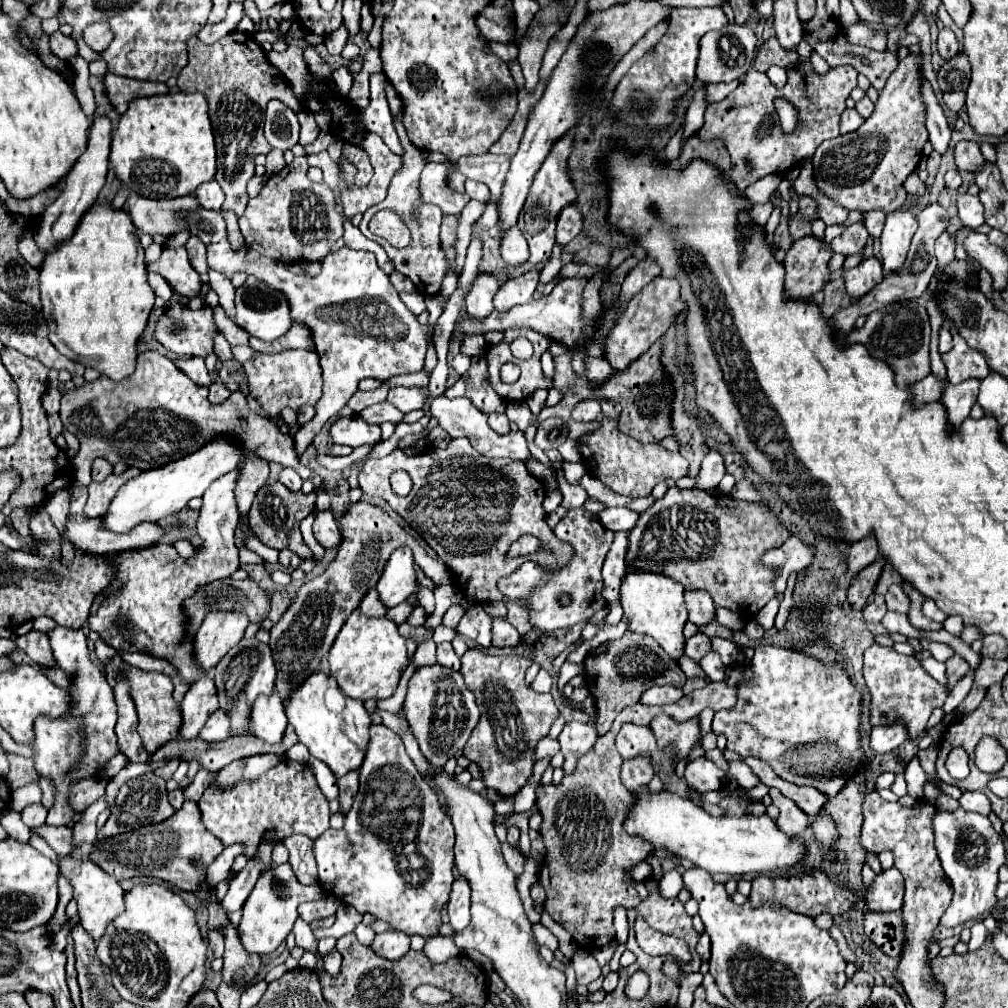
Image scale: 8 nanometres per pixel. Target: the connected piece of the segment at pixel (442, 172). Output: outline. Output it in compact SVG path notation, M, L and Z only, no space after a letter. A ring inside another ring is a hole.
M428 163L424 167L420 177L420 193L422 193L422 201L434 203L442 207L444 213L452 213L452 215L458 215L464 209L464 205L470 201L468 195L454 193L448 187L446 165L440 163Z

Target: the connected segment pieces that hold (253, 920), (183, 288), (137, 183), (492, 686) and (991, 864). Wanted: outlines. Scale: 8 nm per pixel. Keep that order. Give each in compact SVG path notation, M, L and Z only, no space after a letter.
M288 863L274 865L272 869L262 873L256 887L252 889L250 897L242 907L244 915L240 921L240 939L244 949L248 949L248 953L258 953L258 955L272 953L292 931L292 925L298 917L296 913L298 905L304 901L312 901L314 897L318 899L324 897L324 891L320 889L320 885L302 885L292 873L292 867Z
M164 247L162 257L156 263L148 265L148 269L160 273L172 285L172 289L182 297L194 297L200 293L202 287L200 275L192 269L184 247L178 249Z
M168 93L134 99L112 133L110 163L116 177L142 197L182 197L216 173L216 147L202 93Z
M474 647L462 655L460 673L466 679L466 687L476 695L476 705L480 709L480 721L476 729L472 731L468 745L464 747L464 755L482 769L482 779L486 787L494 787L502 795L514 793L526 785L534 767L534 757L532 757L534 747L542 737L546 737L548 729L560 715L550 693L536 693L528 689L528 685L524 683L526 669L530 665L532 665L532 659L524 655L486 655Z
M938 809L934 817L934 833L938 857L954 887L954 899L942 915L940 925L952 929L956 925L964 925L982 915L988 915L990 909L998 903L998 869L1006 863L1006 849L1002 837L994 831L988 817L964 809L956 809L952 813Z

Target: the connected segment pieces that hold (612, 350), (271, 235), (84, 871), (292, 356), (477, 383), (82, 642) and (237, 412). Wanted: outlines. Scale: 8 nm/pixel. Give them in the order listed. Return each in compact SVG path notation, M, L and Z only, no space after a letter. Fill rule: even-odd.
M656 277L652 279L638 295L634 295L622 313L622 317L616 321L614 329L606 337L606 359L614 369L626 369L628 363L632 363L636 357L640 357L644 351L650 349L672 325L672 319L676 313L684 311L684 301L680 299L680 285L676 279Z
M294 157L280 173L272 175L258 197L248 201L240 217L240 231L248 249L280 261L318 261L328 255L332 245L342 237L342 217L334 209L334 195L326 183L312 183L306 177L308 157Z
M64 855L58 857L58 871L62 877L66 877L74 889L74 899L78 903L78 917L82 927L92 935L94 941L98 941L106 929L106 925L124 911L124 891L118 885L114 877L104 873L94 861L80 859L76 855Z
M286 349L286 351L274 353L274 355L256 353L242 367L248 377L250 395L260 403L264 413L270 417L280 417L282 409L286 409L286 407L290 407L292 411L298 411L304 405L314 407L316 401L320 401L322 373L320 373L318 355L314 351Z
M474 357L472 367L460 381L452 387L446 387L444 397L468 397L482 413L506 413L506 403L502 397L490 387L486 377L486 361L482 357Z
M56 627L48 633L52 655L56 665L72 677L72 687L68 691L70 709L66 719L58 717L38 717L34 721L34 767L40 777L46 777L54 785L54 805L48 809L48 825L68 825L76 811L70 805L72 783L82 779L100 777L108 759L112 759L118 749L114 725L116 725L116 703L112 687L106 675L90 661L90 651L86 645L86 635L82 629L64 629ZM84 747L84 753L82 753Z
M156 351L138 353L136 371L120 383L108 383L108 389L96 379L94 383L66 391L60 401L60 419L64 429L74 433L80 441L80 451L72 459L72 471L80 485L90 483L90 467L96 457L104 457L112 465L124 461L130 467L148 471L186 457L212 437L228 433L240 437L244 455L256 453L266 461L294 467L303 480L312 479L318 495L322 492L321 478L299 464L294 439L282 435L274 421L254 415L248 409L242 389L234 391L222 405L212 405L208 401L208 387L196 385L168 357Z

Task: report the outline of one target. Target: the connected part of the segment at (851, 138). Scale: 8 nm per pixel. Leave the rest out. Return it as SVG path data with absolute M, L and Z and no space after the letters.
M910 53L906 59L900 59L880 91L874 113L860 125L860 129L828 139L816 149L812 157L814 181L828 199L844 209L892 213L906 203L908 195L902 187L904 177L916 171L928 141L924 105L920 101L920 67L920 55Z

